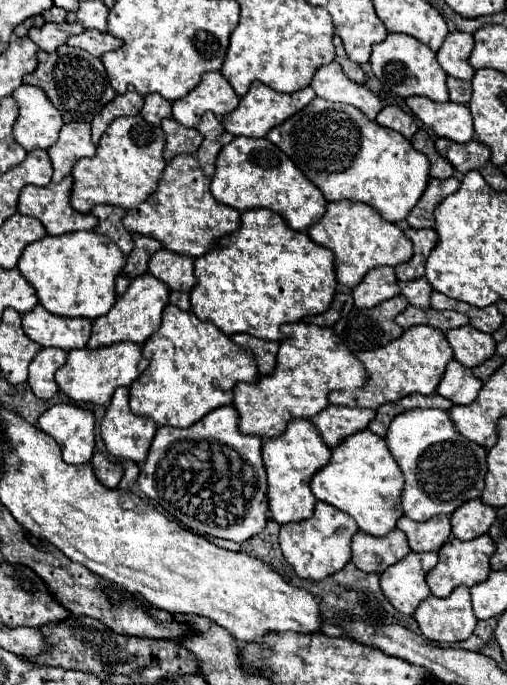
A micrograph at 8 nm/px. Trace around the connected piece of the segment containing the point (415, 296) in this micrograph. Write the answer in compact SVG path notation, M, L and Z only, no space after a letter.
M425 277L415 279L415 281L399 281L399 287L401 287L401 295L405 295L411 305L429 309L429 297L433 289Z

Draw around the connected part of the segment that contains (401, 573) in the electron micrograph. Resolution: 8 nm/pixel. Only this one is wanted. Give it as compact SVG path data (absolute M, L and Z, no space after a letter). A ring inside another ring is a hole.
M409 553L399 563L381 573L381 589L391 605L403 613L413 615L417 605L431 595L425 577L429 567L437 565L437 553Z

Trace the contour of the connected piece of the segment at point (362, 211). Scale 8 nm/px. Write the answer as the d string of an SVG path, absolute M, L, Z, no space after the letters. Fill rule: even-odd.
M345 199L345 201L329 203L327 213L321 217L319 223L315 223L313 227L307 229L307 235L315 243L319 243L335 253L337 281L351 289L363 281L363 277L369 269L379 267L379 265L397 267L413 257L411 239L405 237L403 231L395 223L383 219L379 215L379 211L375 211L371 205L359 203L359 201Z

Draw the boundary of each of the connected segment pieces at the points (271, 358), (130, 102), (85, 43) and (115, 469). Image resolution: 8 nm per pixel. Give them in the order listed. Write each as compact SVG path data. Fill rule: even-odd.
M235 335L231 339L235 343L239 343L239 345L243 345L243 347L247 347L247 349L253 351L261 375L271 375L273 373L275 361L277 361L277 351L279 351L279 341L255 339L251 335Z
M127 89L127 93L117 95L109 105L105 105L105 107L101 109L99 115L93 117L93 121L91 121L93 141L99 143L103 131L107 129L107 125L109 125L113 119L117 119L117 117L121 117L121 115L139 115L141 107L143 107L143 97L141 97L135 89Z
M85 31L81 35L75 35L75 37L69 37L67 45L71 47L79 47L79 49L85 49L87 53L91 53L93 57L101 57L103 53L107 51L115 51L123 45L121 39L109 35L109 33L101 33L101 31Z
M95 453L93 459L91 459L91 465L93 465L93 471L97 475L97 479L107 485L107 487L117 487L121 477L123 477L123 465L117 463L117 461L111 461L107 459L103 453Z

